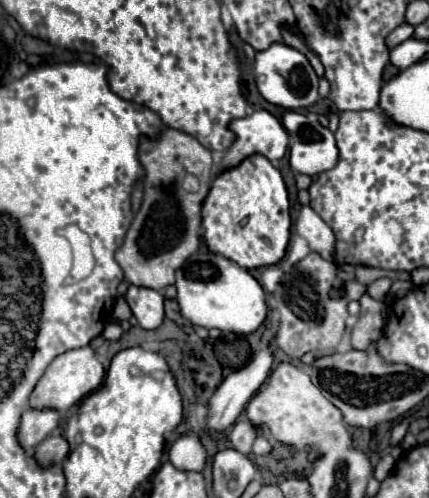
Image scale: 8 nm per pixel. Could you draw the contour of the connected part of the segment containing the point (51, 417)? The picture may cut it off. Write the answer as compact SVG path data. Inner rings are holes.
M29 408L21 416L21 426L19 426L19 440L25 450L35 448L41 440L45 440L59 424L59 412L51 408L35 410Z

